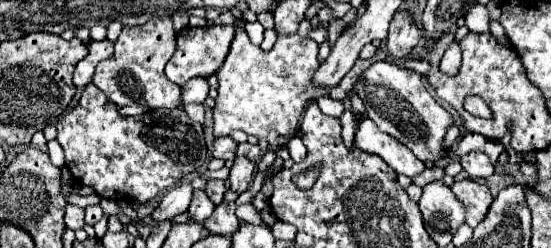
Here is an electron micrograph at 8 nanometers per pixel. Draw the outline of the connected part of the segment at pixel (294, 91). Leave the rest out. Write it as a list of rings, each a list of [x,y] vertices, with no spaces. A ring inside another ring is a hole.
[[[240,19],[230,53],[220,67],[218,97],[214,107],[214,135],[224,137],[236,129],[266,139],[274,147],[284,147],[298,133],[298,121],[304,107],[314,97],[330,97],[328,87],[316,87],[312,75],[320,67],[318,43],[300,35],[278,35],[270,51],[262,51],[250,43],[246,21]]]

